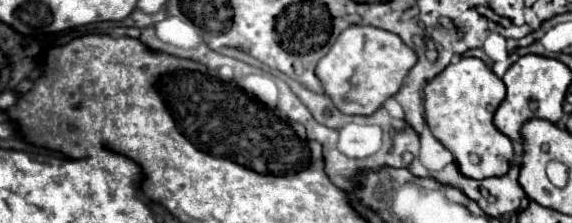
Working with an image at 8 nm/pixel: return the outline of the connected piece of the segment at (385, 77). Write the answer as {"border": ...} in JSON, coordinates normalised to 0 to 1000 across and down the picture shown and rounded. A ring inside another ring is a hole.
{"border":[[[610,117],[607,135],[600,135],[593,152],[593,170],[586,179],[586,197],[575,215],[575,233],[558,269],[554,305],[551,305],[551,341],[561,359],[561,386],[568,395],[568,422],[582,448],[582,466],[603,502],[603,511],[652,511],[659,484],[666,484],[666,466],[684,439],[705,377],[705,350],[712,341],[712,323],[726,296],[729,278],[729,242],[687,143],[656,126],[656,117]],[[596,413],[607,422],[607,439],[596,448]]]}

